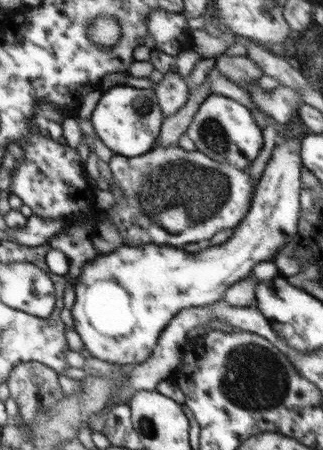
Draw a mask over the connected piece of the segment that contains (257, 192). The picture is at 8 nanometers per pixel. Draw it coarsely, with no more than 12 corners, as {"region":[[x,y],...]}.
{"region":[[295,109],[220,246],[121,245],[74,285],[74,328],[145,362],[181,309],[221,302],[298,234]]}

